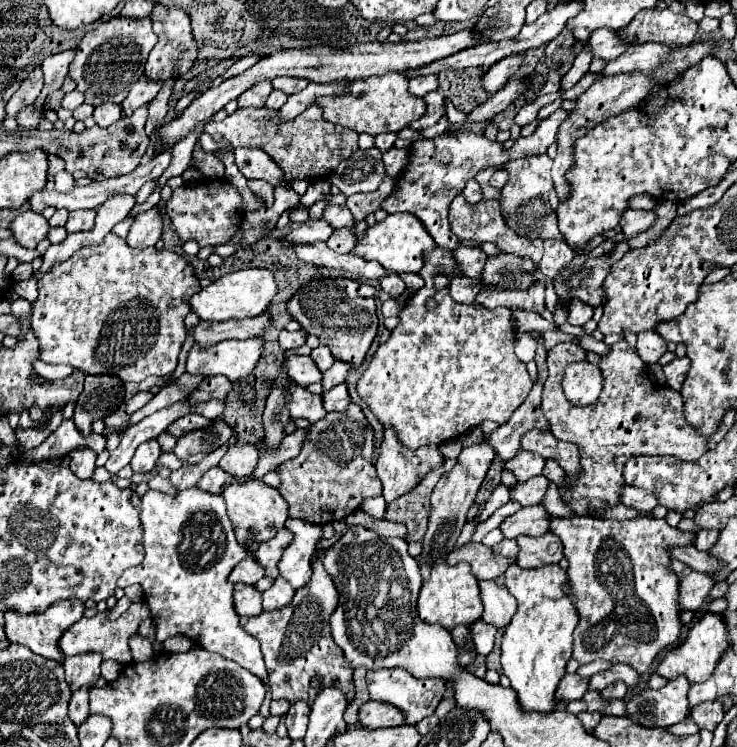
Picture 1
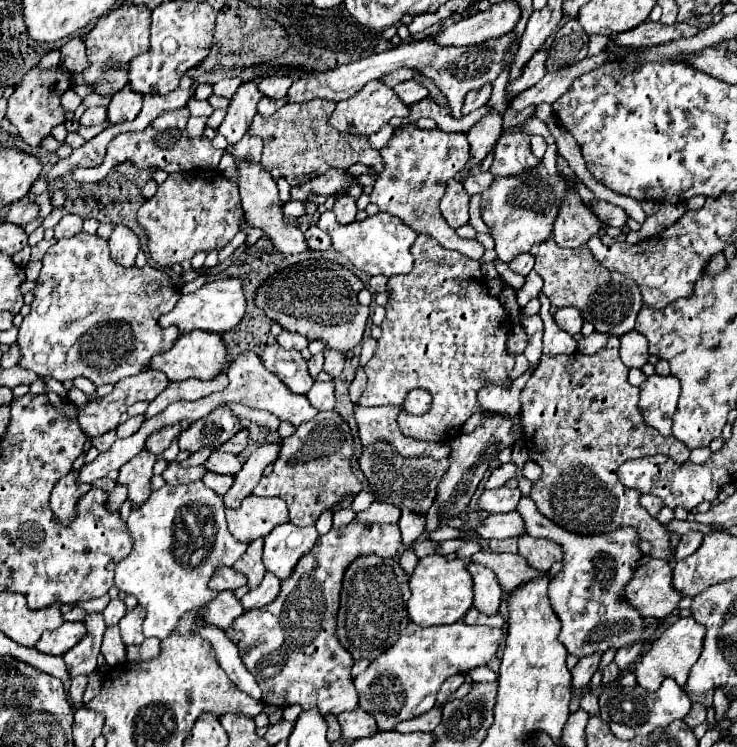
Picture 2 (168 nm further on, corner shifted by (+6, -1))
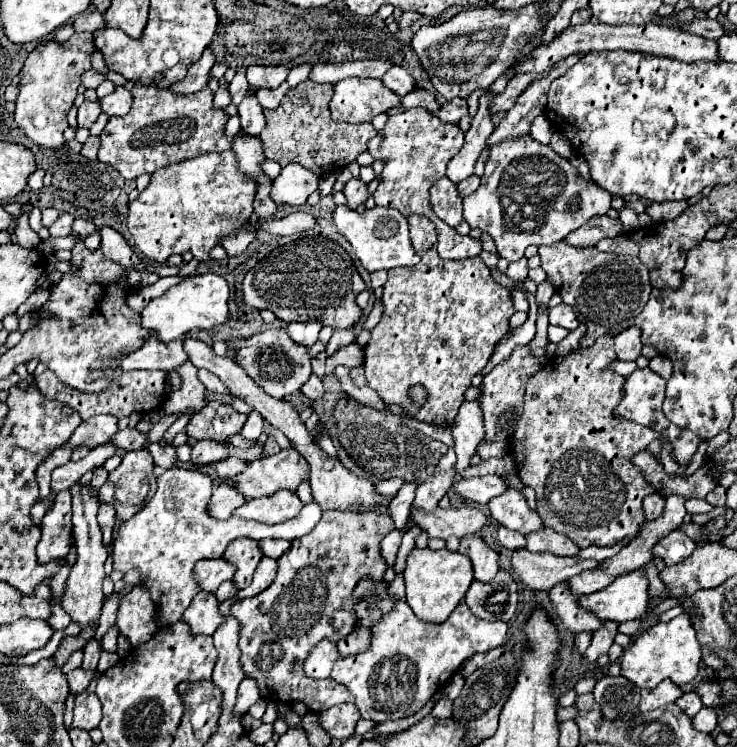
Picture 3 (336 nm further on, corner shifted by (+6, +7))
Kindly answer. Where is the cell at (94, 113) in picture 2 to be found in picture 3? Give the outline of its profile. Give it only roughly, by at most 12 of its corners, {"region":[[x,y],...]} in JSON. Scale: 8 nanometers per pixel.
{"region":[[98,101],[78,107],[78,127],[90,127],[102,113]]}

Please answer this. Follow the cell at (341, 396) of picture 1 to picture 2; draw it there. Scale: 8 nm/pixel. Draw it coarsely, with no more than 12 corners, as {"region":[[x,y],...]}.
{"region":[[316,381],[306,399],[318,411],[334,409],[334,383]]}

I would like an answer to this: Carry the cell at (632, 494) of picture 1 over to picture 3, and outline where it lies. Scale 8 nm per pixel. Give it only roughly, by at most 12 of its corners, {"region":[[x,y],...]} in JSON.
{"region":[[658,493],[644,497],[644,513],[648,521],[662,513],[664,497]]}

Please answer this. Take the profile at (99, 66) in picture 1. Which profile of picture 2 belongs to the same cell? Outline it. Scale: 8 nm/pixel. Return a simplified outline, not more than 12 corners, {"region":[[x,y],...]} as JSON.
{"region":[[122,3],[86,37],[82,73],[98,95],[128,83],[150,49],[150,9]]}

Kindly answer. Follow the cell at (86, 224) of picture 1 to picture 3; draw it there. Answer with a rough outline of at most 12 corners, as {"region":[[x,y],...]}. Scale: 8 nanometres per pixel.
{"region":[[60,213],[50,227],[52,237],[70,235],[74,219],[70,213]]}

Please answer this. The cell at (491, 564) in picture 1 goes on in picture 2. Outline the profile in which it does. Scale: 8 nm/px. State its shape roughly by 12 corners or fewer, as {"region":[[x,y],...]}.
{"region":[[490,551],[472,555],[472,561],[490,567],[504,591],[550,573],[532,569],[522,555]]}

